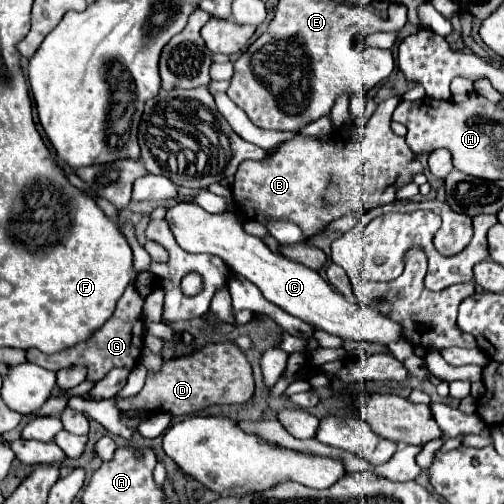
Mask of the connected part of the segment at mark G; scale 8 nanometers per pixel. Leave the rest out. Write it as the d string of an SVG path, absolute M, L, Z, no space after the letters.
M126 289L122 299L118 301L116 311L110 317L110 321L106 321L106 325L102 325L102 329L92 333L86 341L82 341L70 349L62 349L60 353L54 353L54 355L44 355L38 349L28 349L26 351L28 361L36 363L44 369L50 369L50 371L58 371L58 369L72 367L72 365L84 365L84 367L88 367L88 379L90 381L100 381L114 367L132 369L138 361L138 355L142 353L142 347L144 347L144 341L142 341L142 333L144 333L142 305L144 305L144 299L138 295L138 291Z

